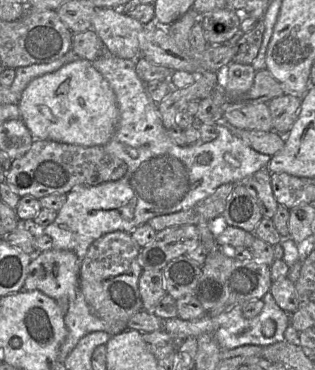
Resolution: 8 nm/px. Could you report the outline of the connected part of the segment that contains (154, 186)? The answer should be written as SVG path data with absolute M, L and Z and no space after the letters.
M105 53L91 63L93 67L109 83L111 89L113 90L116 96L116 101L119 110L119 121L113 137L106 145L104 145L104 147L109 154L121 159L126 164L126 172L121 178L115 181L101 183L96 186L76 186L70 192L67 193L67 199L64 205L61 207L61 209L58 210L56 219L51 224L44 227L43 229L37 229L38 232L42 232L52 238L53 241L52 249L73 251L77 255L79 261L82 262L90 245L101 236L114 231L132 232L135 228L147 223L150 219L154 217L171 214L183 210L189 210L193 208L201 200L212 195L220 185L226 183L240 182L246 179L247 177L251 176L258 170L266 167L270 162L272 156L259 153L256 150L254 150L241 138L235 136L231 132L229 126L227 126L227 124L225 124L224 121L218 123L217 126L218 135L216 139L214 139L213 141L206 142L206 143L205 142L196 143L196 144L191 144L186 146L177 145L171 140L171 138L167 134L167 129L163 126L161 114L158 110L158 104L149 97L149 95L146 92L146 84L139 78L139 76L136 73L136 69L135 69L136 59L122 59L112 55L111 53Z

